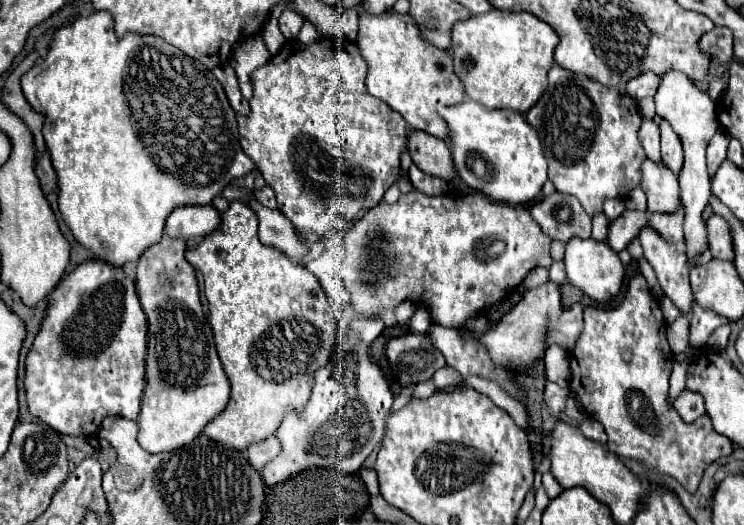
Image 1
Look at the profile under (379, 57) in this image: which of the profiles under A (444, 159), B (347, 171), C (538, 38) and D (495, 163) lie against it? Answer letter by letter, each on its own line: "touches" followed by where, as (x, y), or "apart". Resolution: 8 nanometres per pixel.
A: touches (430, 134)
B: touches (376, 96)
C: touches (457, 74)
D: touches (443, 118)

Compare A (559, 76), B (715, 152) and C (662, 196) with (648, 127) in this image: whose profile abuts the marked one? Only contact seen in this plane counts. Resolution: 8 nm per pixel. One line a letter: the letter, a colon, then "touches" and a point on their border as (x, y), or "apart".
A: touches (639, 140)
B: apart
C: touches (653, 161)

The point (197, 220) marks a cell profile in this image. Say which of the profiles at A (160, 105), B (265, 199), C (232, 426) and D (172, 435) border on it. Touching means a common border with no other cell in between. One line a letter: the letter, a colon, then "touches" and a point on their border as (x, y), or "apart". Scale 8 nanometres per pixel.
A: touches (179, 206)
B: apart
C: touches (210, 231)
D: touches (177, 237)

